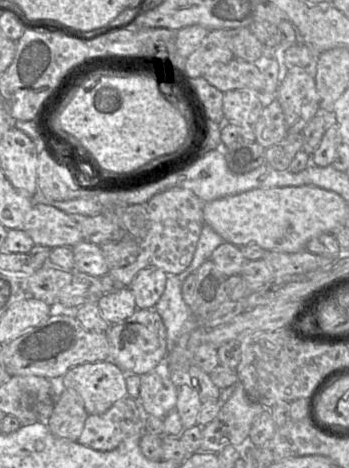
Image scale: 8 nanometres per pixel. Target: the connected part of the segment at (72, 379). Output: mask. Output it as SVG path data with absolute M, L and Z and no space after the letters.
M111 360L85 363L69 369L60 379L60 386L73 390L83 401L89 414L105 413L115 402L128 397L125 372Z

